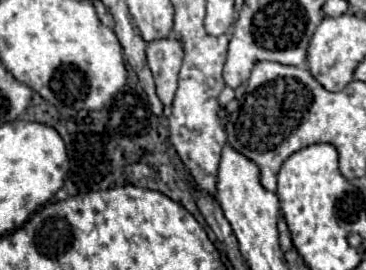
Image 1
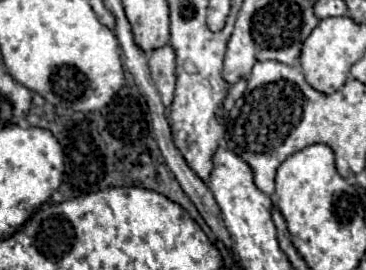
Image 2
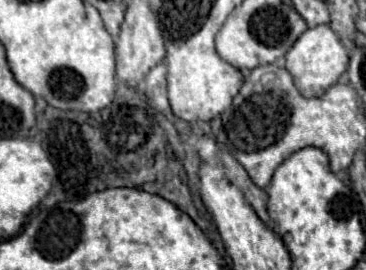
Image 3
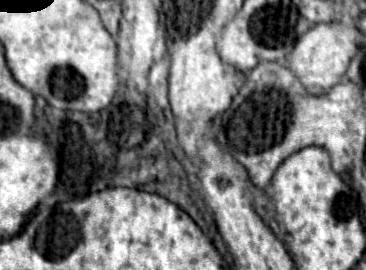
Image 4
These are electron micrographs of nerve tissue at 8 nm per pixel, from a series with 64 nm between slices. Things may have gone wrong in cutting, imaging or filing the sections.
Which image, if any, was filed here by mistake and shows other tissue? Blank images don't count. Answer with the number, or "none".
none

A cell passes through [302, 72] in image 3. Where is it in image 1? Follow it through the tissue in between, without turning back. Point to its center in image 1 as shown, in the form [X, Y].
[341, 44]

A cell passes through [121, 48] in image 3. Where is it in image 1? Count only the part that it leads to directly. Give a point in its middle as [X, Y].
[150, 5]

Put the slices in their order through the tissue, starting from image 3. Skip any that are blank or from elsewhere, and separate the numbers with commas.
3, 4, 2, 1

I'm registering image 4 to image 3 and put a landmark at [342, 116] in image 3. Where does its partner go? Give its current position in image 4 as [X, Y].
[342, 116]

